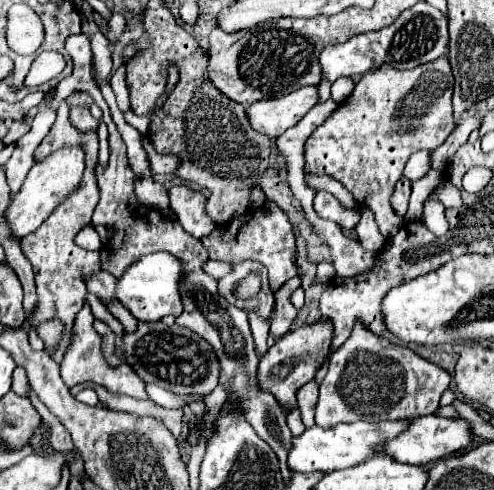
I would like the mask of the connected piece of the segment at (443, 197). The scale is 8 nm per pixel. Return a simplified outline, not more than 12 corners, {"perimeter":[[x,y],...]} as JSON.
{"perimeter":[[443,180],[437,186],[439,200],[449,206],[461,204],[461,192]]}

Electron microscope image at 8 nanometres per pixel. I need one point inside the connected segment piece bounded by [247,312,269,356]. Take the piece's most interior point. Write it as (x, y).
(259, 326)

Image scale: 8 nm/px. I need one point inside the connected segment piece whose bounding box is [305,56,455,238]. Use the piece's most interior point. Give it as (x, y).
(365, 144)

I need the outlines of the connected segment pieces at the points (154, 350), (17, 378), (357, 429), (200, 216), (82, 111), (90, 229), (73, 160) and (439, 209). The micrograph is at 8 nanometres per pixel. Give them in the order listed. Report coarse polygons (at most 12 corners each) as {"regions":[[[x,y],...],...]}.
{"regions":[[[139,322],[121,348],[143,382],[181,396],[219,384],[211,344],[183,326]],[[19,366],[13,370],[11,390],[27,398],[29,382],[25,370]],[[397,422],[313,426],[293,436],[291,472],[335,472],[373,458]],[[168,190],[170,209],[185,232],[203,240],[217,228],[203,192]],[[73,108],[71,124],[79,132],[89,132],[99,126],[99,120],[89,123],[87,108]],[[85,226],[75,237],[75,243],[89,251],[102,247],[93,226]],[[61,148],[35,164],[11,194],[13,238],[35,232],[77,188],[81,148]],[[431,194],[423,208],[423,222],[435,236],[443,236],[449,224],[445,206]]]}

